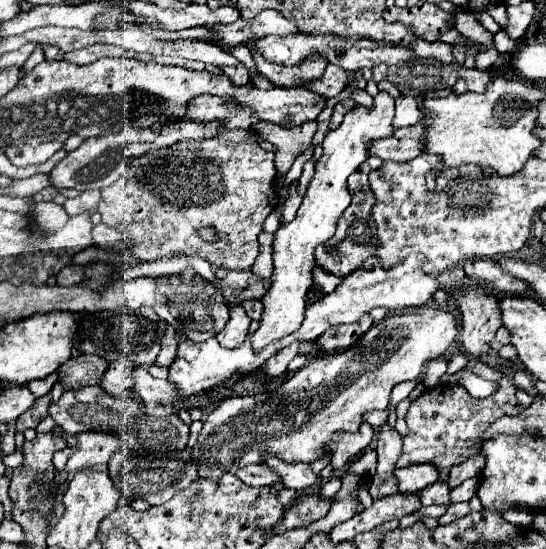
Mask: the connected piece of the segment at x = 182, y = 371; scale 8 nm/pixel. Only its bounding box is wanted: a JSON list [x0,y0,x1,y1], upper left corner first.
[169,338,293,396]

